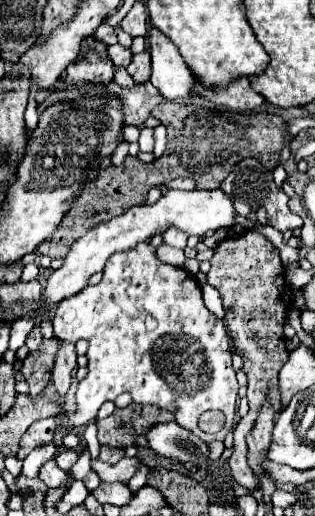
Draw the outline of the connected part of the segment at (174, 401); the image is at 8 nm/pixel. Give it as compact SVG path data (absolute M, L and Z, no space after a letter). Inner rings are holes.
M142 242L138 244L136 248L128 250L128 252L118 252L118 254L112 254L110 260L106 262L106 268L104 268L104 278L100 284L96 286L86 286L84 290L80 290L80 294L74 294L72 298L66 298L58 304L58 308L54 310L54 336L62 342L76 342L80 338L88 340L88 352L86 352L86 358L88 358L88 374L84 380L80 380L78 384L78 390L76 390L76 404L78 404L78 410L76 414L70 414L68 416L68 426L86 426L88 422L92 422L100 410L100 406L108 400L116 400L122 392L130 392L132 394L132 400L136 404L152 404L152 406L158 406L158 408L164 408L168 412L174 412L176 416L176 422L194 432L198 438L202 438L206 444L214 442L214 440L224 440L226 434L232 430L234 426L234 414L236 414L236 398L238 398L238 382L236 382L236 372L232 368L232 350L230 350L230 338L228 338L228 332L226 332L226 326L222 320L218 320L210 310L206 310L204 306L204 300L202 300L202 292L200 292L200 284L184 270L184 268L176 268L176 266L168 266L164 262L160 262L156 256L154 256L154 248L146 246L148 242ZM206 410L222 410L224 416L226 416L226 424L224 428L218 432L218 434L204 434L200 428L198 428L198 418L202 412Z

